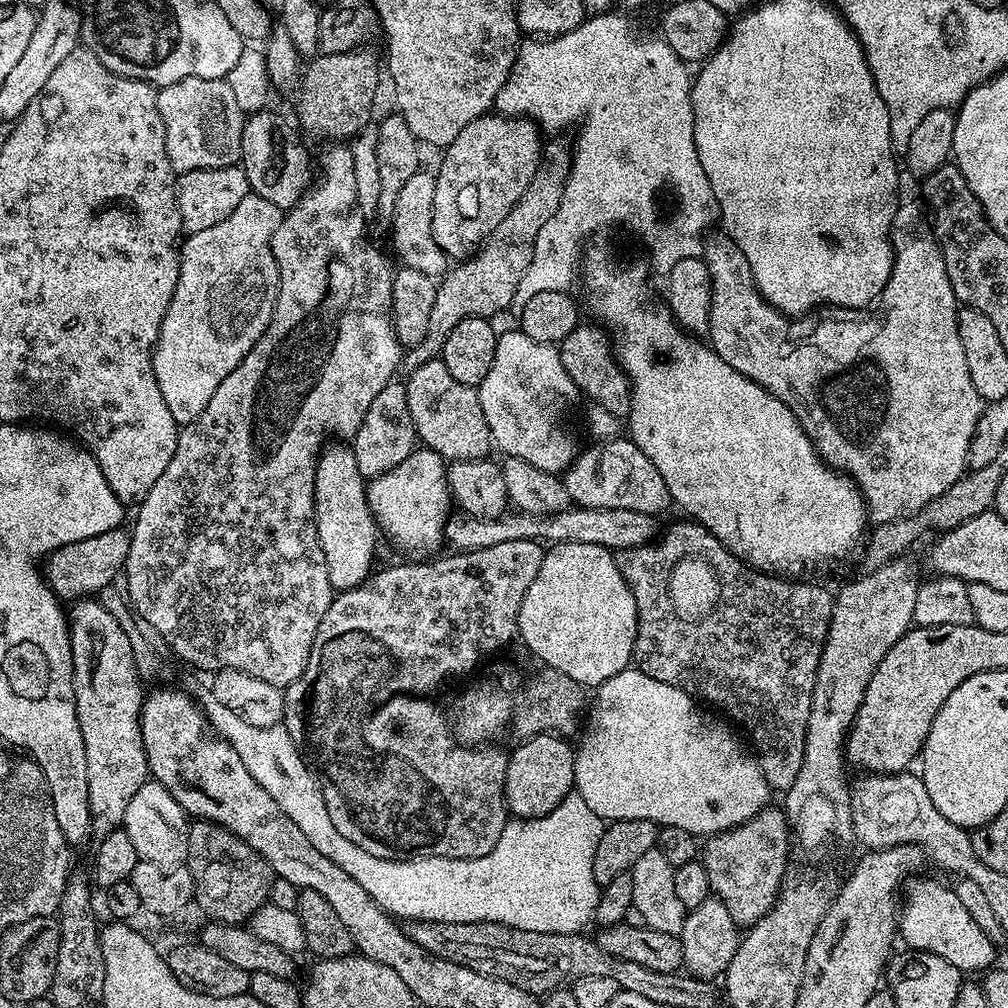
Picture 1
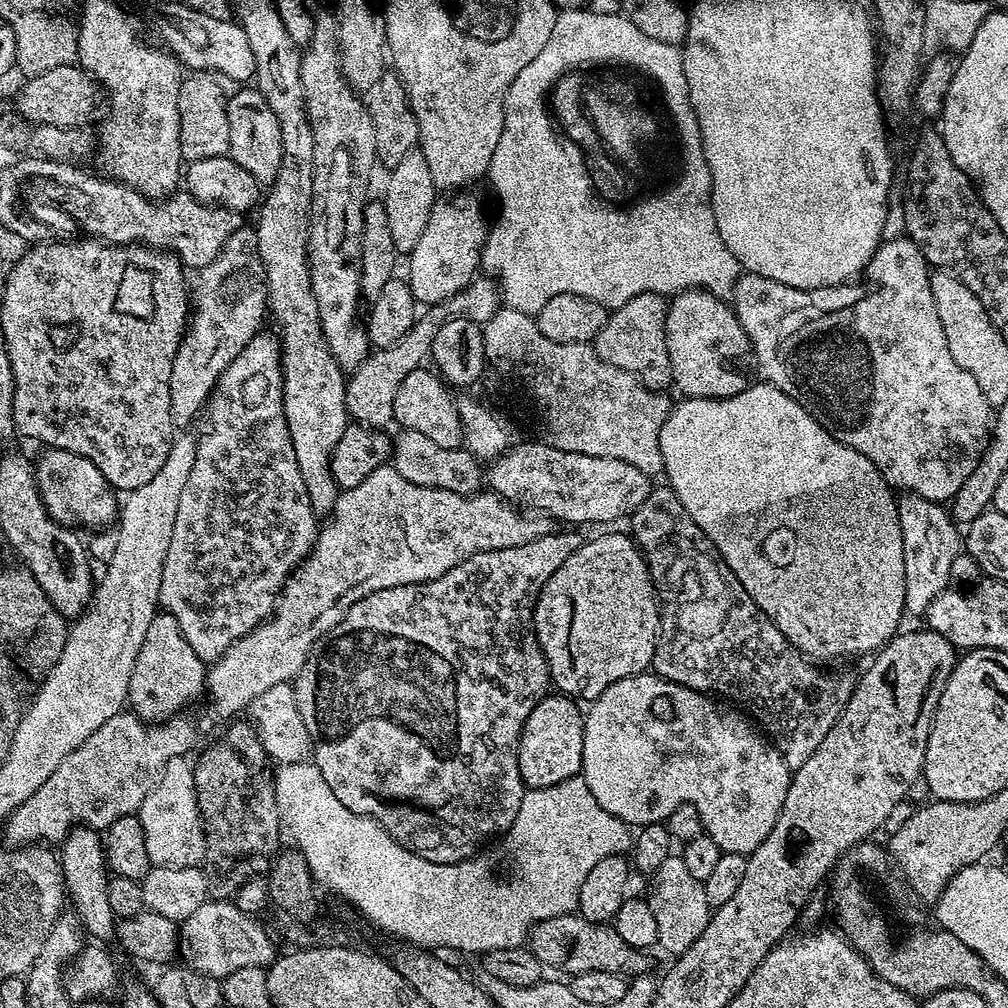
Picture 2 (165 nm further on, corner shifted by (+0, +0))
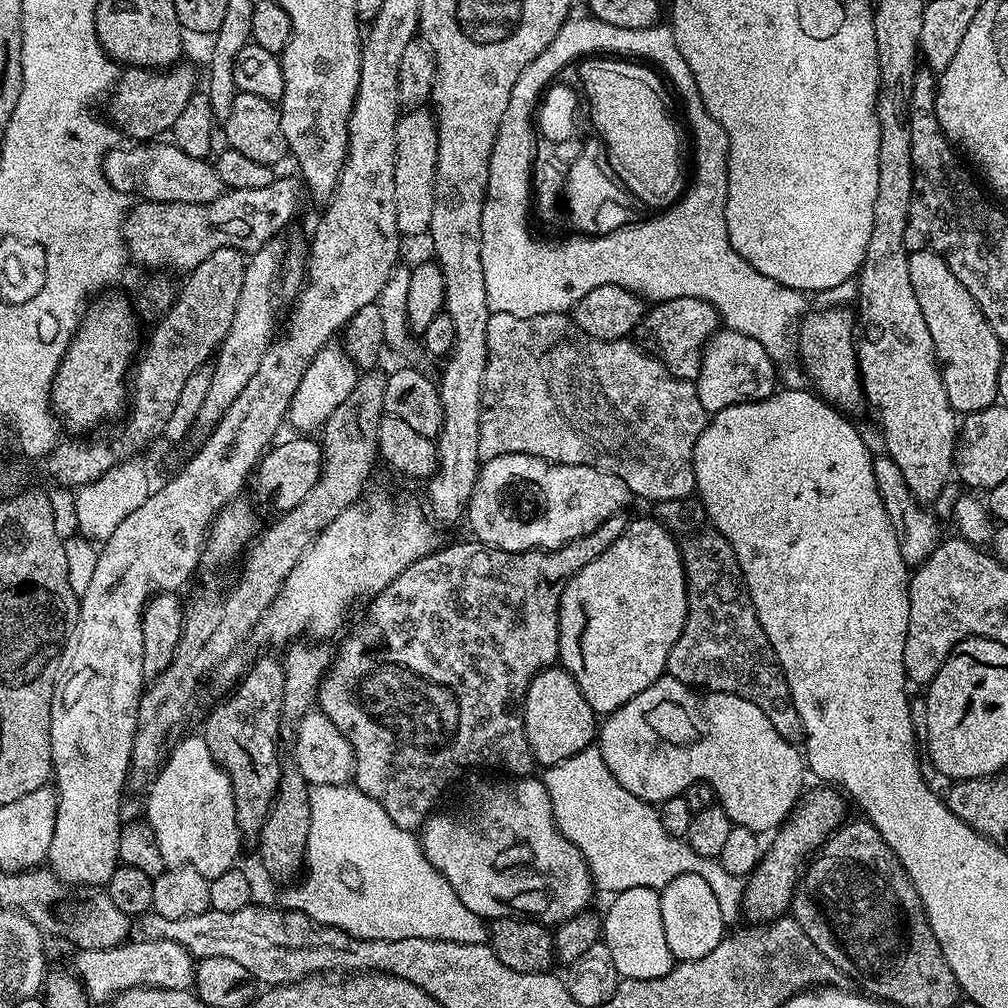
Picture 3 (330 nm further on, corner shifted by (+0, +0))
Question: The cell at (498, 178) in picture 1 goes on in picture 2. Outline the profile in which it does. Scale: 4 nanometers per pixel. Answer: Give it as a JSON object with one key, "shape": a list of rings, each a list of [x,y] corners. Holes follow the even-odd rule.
{"shape":[[[468,194],[455,195],[458,197],[450,202],[437,201],[416,247],[408,254],[410,264],[406,279],[421,305],[431,306],[448,300],[454,293],[468,287],[481,267],[488,220],[485,220],[479,202]]]}

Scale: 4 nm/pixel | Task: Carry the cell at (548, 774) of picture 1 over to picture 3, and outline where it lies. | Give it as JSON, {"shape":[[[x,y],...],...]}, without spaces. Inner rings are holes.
{"shape":[[[562,666],[544,668],[533,676],[524,699],[524,729],[532,759],[547,766],[574,758],[578,750],[593,747],[598,736],[598,716],[582,694],[578,682]]]}

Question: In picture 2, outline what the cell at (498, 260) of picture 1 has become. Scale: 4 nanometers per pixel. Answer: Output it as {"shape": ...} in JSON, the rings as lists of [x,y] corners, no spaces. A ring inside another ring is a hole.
{"shape":[[[492,278],[480,279],[473,279],[468,287],[454,293],[448,300],[425,307],[417,315],[410,330],[406,330],[406,334],[402,334],[402,338],[398,338],[394,346],[369,351],[367,358],[347,377],[344,386],[346,410],[355,423],[363,424],[365,428],[381,430],[393,423],[394,397],[398,394],[398,386],[402,386],[404,379],[431,357],[434,334],[438,334],[447,320],[461,316],[482,326],[487,320],[494,318],[496,311],[502,307],[500,285]]]}

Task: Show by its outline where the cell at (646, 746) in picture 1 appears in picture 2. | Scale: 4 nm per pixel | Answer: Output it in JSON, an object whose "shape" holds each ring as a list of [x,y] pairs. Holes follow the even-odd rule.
{"shape":[[[651,671],[641,672],[639,676],[622,678],[614,682],[598,699],[591,701],[584,712],[584,741],[582,742],[582,775],[586,786],[590,786],[590,794],[598,798],[598,806],[606,810],[606,814],[614,814],[624,824],[629,826],[643,826],[659,824],[667,821],[674,810],[683,804],[692,804],[698,814],[702,814],[702,826],[706,835],[718,842],[721,853],[733,852],[739,856],[747,856],[774,830],[774,822],[778,822],[778,814],[782,810],[782,802],[786,802],[786,790],[792,785],[792,772],[786,766],[784,756],[767,736],[758,731],[757,725],[743,711],[732,706],[725,706],[719,699],[711,695],[695,692],[681,684],[675,684],[669,680],[653,674]]]}

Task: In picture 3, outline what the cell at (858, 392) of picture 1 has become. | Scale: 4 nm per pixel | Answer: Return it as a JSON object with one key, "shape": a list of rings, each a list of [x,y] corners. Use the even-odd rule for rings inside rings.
{"shape":[[[844,308],[809,311],[798,324],[798,356],[811,387],[829,404],[852,414],[859,404],[865,403],[860,367],[856,364],[853,313],[851,316]]]}

